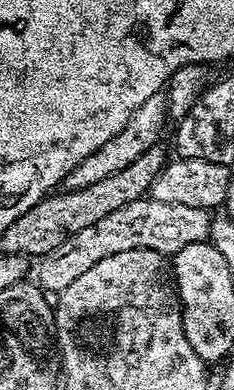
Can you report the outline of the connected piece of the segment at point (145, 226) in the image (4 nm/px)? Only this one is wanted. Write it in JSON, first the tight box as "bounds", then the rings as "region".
{"bounds":[38,198,212,294],"region":[[[151,198],[135,200],[130,206],[122,206],[122,210],[114,210],[114,214],[106,214],[94,226],[86,226],[86,230],[78,230],[62,246],[50,250],[39,257],[40,277],[38,283],[45,293],[58,294],[90,270],[90,266],[102,262],[102,258],[110,258],[110,254],[118,254],[122,250],[138,250],[149,248],[155,252],[175,254],[186,246],[203,244],[208,240],[212,216],[209,209],[198,206],[174,206],[170,202],[158,202]]]}

